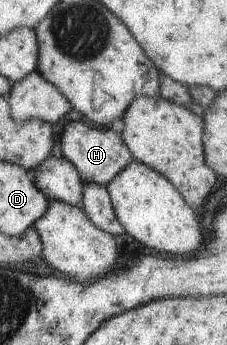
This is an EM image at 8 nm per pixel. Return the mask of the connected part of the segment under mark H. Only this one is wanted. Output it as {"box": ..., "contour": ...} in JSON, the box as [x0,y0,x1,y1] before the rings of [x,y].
{"box":[58,121,134,186],"contour":[[[71,121],[65,125],[63,130],[58,145],[62,151],[62,157],[73,167],[76,167],[84,184],[94,183],[106,186],[134,161],[130,149],[122,142],[121,135],[115,133],[110,127],[96,129],[96,127],[90,127],[82,121]]]}

